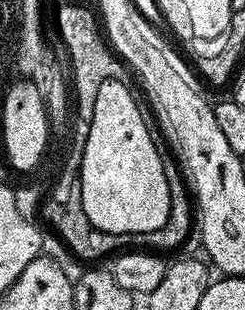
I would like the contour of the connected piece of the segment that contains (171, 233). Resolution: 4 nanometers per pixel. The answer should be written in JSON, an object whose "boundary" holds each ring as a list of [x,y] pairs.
{"boundary":[[[150,107],[143,109],[145,127],[149,127],[149,135],[153,139],[153,147],[157,147],[157,155],[161,155],[161,167],[165,167],[165,175],[171,182],[171,210],[165,227],[148,233],[106,233],[93,223],[89,223],[89,215],[85,215],[85,203],[81,203],[81,181],[75,181],[75,173],[67,173],[67,177],[56,186],[55,194],[47,205],[46,224],[81,260],[83,263],[99,263],[102,257],[110,258],[116,251],[146,251],[167,255],[170,249],[179,249],[187,241],[187,236],[193,233],[193,197],[189,192],[188,182],[185,180],[179,162],[175,154],[170,152],[166,141],[163,139],[163,131],[160,129],[157,119]]]}

